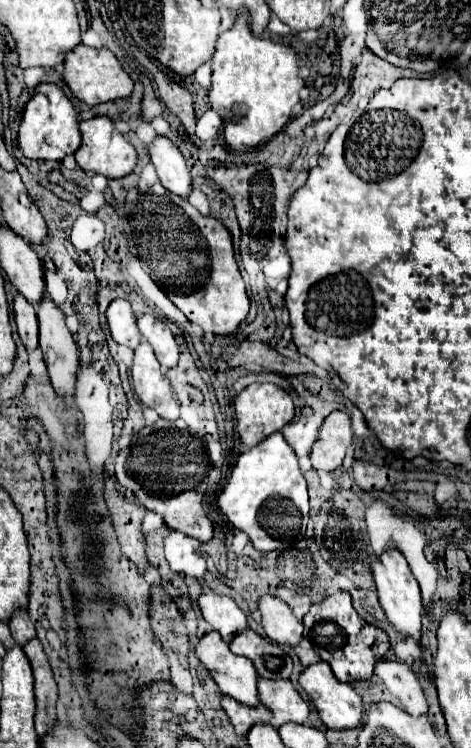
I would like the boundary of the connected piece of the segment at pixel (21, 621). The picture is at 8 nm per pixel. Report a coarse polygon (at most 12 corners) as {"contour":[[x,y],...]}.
{"contour":[[27,611],[9,621],[11,635],[19,647],[35,637],[35,625]]}

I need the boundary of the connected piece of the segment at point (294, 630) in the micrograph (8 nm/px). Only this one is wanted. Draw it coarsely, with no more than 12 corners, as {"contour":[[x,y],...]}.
{"contour":[[275,595],[259,597],[261,625],[271,641],[297,645],[301,621]]}

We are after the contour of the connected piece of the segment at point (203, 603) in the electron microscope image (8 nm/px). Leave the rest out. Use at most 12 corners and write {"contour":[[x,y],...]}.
{"contour":[[203,593],[203,619],[229,643],[247,629],[245,613],[233,599]]}

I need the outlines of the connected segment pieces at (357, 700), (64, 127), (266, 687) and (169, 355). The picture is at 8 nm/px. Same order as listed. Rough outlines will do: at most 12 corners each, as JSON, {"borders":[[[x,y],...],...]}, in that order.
{"borders":[[[325,661],[299,685],[329,729],[361,725],[363,703]],[[39,83],[25,105],[17,145],[39,161],[79,149],[73,103]],[[289,679],[257,681],[269,725],[307,723],[309,707]],[[155,315],[137,319],[163,369],[175,367],[179,347],[171,329]]]}

